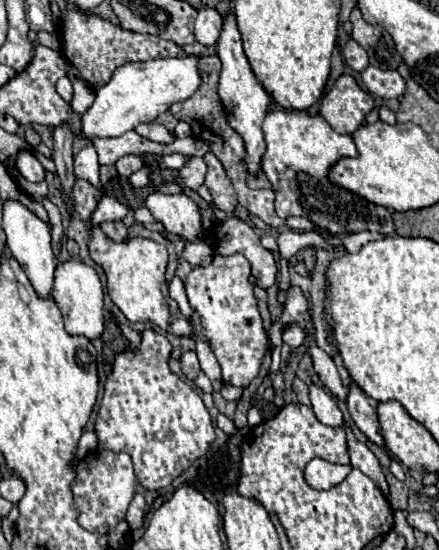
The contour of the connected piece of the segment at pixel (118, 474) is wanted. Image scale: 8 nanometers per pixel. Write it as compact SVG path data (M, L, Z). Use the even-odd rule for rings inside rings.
M94 450L82 458L76 466L76 480L72 482L74 504L80 510L78 522L90 530L104 534L112 530L120 520L124 520L128 504L136 494L136 476L132 468L132 458L126 452Z

